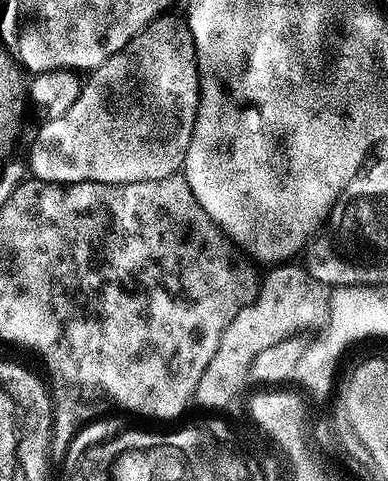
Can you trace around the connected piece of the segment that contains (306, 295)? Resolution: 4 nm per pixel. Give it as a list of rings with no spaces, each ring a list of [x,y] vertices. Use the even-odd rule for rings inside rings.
[[[282,263],[276,267],[270,268],[269,273],[260,278],[257,286],[257,298],[250,305],[243,307],[231,319],[231,323],[223,331],[219,339],[219,345],[211,361],[207,363],[207,369],[203,371],[203,377],[199,379],[199,385],[195,394],[196,404],[206,405],[209,411],[221,411],[233,396],[241,389],[241,377],[249,377],[249,365],[255,359],[256,353],[263,351],[264,348],[271,347],[273,344],[279,344],[283,340],[296,338],[298,335],[304,335],[308,329],[320,330],[329,319],[329,295],[326,286],[321,285],[309,274],[308,268],[297,266],[297,263]]]

